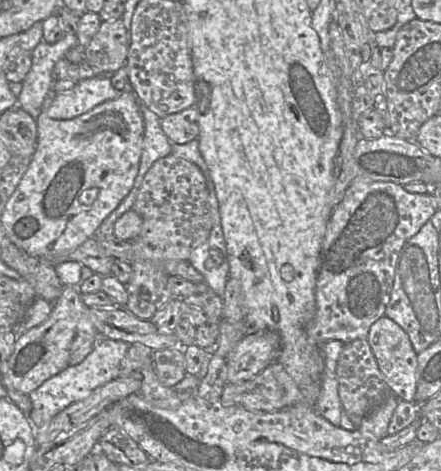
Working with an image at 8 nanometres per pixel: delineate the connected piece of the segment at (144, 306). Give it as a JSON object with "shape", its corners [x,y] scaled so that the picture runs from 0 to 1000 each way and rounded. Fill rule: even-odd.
{"shape":[[[383,329],[356,340],[331,367],[302,446],[322,463],[317,497],[302,510],[297,594],[283,603],[290,639],[283,656],[322,679],[342,675],[395,631],[381,614],[385,582],[374,561],[388,552],[426,554],[433,535],[476,501],[481,484],[474,420],[481,393],[435,344]]]}

